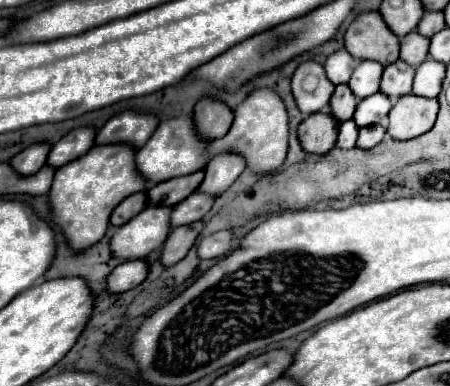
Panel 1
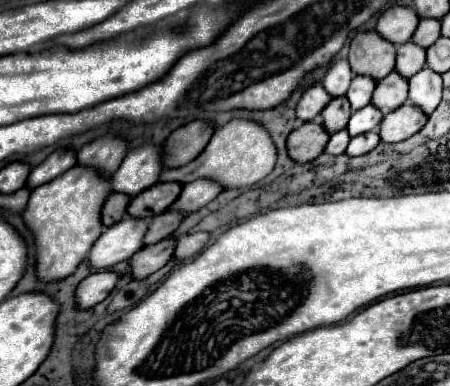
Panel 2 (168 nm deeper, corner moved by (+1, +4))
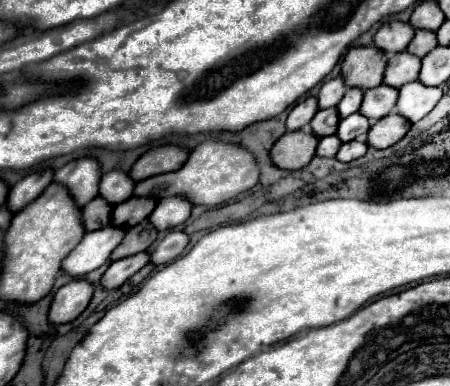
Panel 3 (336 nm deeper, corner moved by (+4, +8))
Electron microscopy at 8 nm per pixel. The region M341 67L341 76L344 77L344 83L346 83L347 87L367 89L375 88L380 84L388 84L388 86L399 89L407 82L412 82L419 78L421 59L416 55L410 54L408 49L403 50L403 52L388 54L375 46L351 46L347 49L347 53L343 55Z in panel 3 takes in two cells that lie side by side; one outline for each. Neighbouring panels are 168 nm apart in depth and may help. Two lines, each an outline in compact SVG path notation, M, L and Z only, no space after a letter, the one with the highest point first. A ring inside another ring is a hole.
M375 46L349 47L341 64L344 83L361 89L383 84L388 59L388 53Z
M408 49L403 50L403 52L389 53L388 57L383 84L399 89L407 82L412 82L419 78L421 70L420 57L410 54Z

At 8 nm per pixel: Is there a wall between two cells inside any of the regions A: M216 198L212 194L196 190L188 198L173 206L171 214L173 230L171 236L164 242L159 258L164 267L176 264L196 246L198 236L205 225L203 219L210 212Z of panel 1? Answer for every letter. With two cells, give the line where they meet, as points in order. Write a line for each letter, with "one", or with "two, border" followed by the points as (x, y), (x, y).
A: two, border (202, 220), (199, 219), (192, 223), (177, 225), (173, 228)

